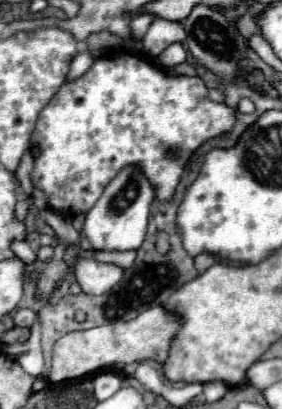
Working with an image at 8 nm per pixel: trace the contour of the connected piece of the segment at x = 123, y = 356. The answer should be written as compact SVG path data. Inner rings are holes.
M151 307L143 311L137 319L129 321L113 319L111 323L101 327L67 333L53 347L51 371L47 379L51 383L61 383L67 379L79 379L83 375L91 375L99 369L113 369L117 365L127 365L147 359L163 363L167 359L169 343L177 333L177 329L179 329L179 319L173 313L165 311L163 307Z

